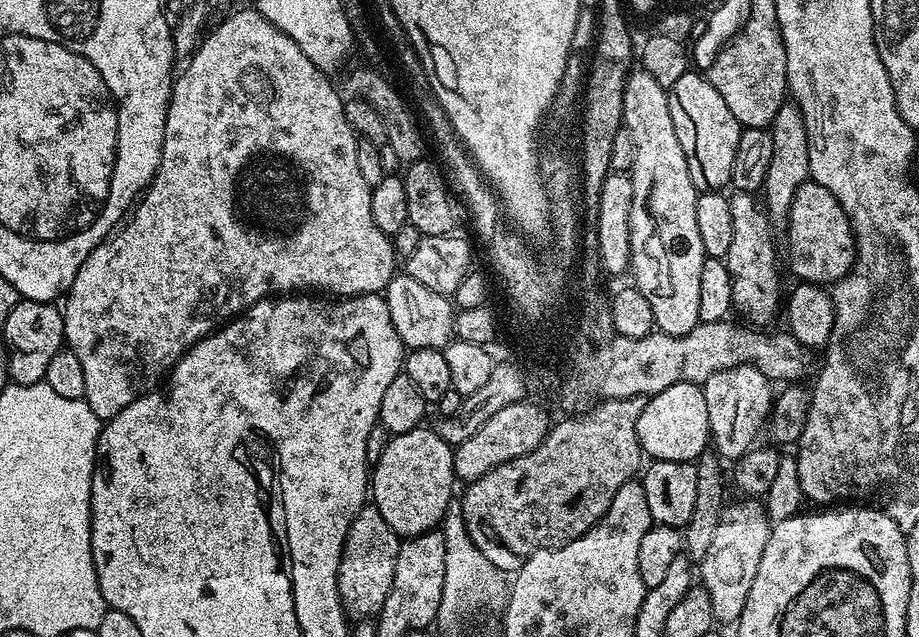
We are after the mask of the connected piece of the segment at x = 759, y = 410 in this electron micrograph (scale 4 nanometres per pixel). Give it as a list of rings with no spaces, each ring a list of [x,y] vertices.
[[[738,364],[710,374],[702,385],[706,398],[708,430],[715,451],[725,461],[735,462],[757,443],[756,435],[765,427],[774,403],[774,388],[752,364]]]

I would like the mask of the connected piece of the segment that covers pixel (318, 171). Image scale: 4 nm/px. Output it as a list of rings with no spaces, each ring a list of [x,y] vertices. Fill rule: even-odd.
[[[257,10],[236,12],[233,16],[226,17],[216,29],[214,28],[201,39],[200,45],[192,55],[190,66],[186,66],[186,70],[175,77],[166,114],[162,158],[156,177],[148,185],[135,207],[131,209],[123,227],[111,238],[98,245],[88,255],[86,262],[82,262],[78,274],[74,274],[74,282],[69,286],[62,300],[66,347],[74,350],[74,354],[78,354],[78,362],[82,362],[82,374],[86,377],[84,399],[88,401],[90,410],[94,410],[94,414],[102,422],[112,420],[123,408],[130,406],[130,402],[153,391],[167,377],[174,365],[184,357],[189,348],[193,348],[202,337],[210,335],[228,321],[235,320],[251,304],[257,304],[259,300],[271,297],[273,294],[316,290],[312,288],[321,288],[324,291],[321,293],[331,294],[336,298],[380,294],[387,289],[389,282],[398,272],[396,268],[398,257],[392,246],[392,237],[378,230],[372,217],[370,210],[372,189],[363,180],[362,173],[358,170],[358,150],[356,149],[358,136],[353,132],[344,113],[345,97],[336,93],[335,86],[328,81],[331,79],[316,68],[314,62],[295,45],[290,37],[276,28]],[[316,120],[332,120],[332,124],[318,122],[316,126]],[[298,128],[306,128],[306,130],[324,128],[328,134],[314,136],[314,130],[308,132],[302,146],[304,148],[302,162],[300,166],[296,166],[296,176],[292,178],[292,172],[288,172],[286,164],[280,166],[280,160],[274,160],[272,154],[274,152],[280,154],[280,132],[298,132]]]

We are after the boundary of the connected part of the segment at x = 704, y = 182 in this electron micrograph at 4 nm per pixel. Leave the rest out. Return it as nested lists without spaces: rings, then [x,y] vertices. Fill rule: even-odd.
[[[689,70],[674,82],[668,92],[668,101],[674,131],[678,133],[682,154],[686,154],[686,166],[696,189],[706,192],[727,189],[732,179],[730,166],[734,166],[734,150],[738,150],[742,125],[734,114],[730,114],[730,106],[722,102],[722,94],[710,86],[707,75],[700,73],[699,76],[696,70]]]

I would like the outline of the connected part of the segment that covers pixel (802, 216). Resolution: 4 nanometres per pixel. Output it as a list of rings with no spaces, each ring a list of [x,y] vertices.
[[[805,182],[796,191],[796,197],[792,203],[792,208],[788,211],[788,260],[792,263],[792,272],[800,282],[818,284],[821,286],[831,286],[837,280],[841,280],[845,274],[851,270],[856,263],[856,239],[852,233],[852,227],[848,221],[847,214],[842,210],[838,198],[826,190],[826,186],[815,182]]]

